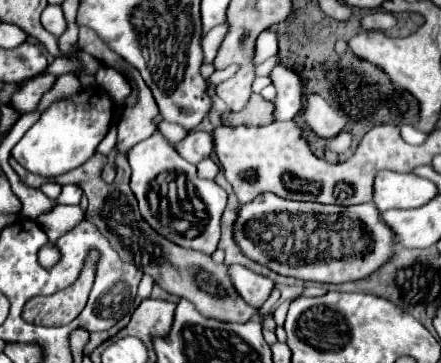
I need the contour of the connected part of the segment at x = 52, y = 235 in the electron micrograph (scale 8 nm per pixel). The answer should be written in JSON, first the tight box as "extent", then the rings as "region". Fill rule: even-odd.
{"extent":[37,206,85,240],"region":[[[55,206],[49,214],[37,218],[37,222],[45,228],[49,240],[57,240],[59,236],[67,234],[69,228],[75,228],[85,218],[79,206]]]}

